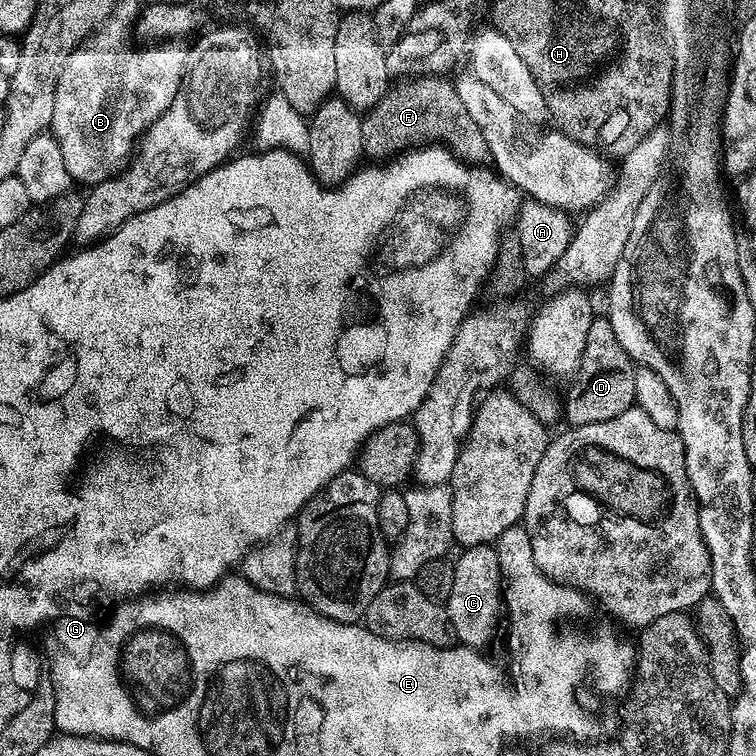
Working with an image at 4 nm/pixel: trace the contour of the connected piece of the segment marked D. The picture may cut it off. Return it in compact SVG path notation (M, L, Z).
M597 315L590 322L590 330L586 334L586 346L582 349L582 358L580 366L574 373L576 381L572 384L572 389L568 392L568 398L562 402L562 410L565 419L568 418L568 424L575 426L577 424L593 424L594 422L604 422L606 418L612 418L625 412L627 408L636 404L636 361L632 360L622 350L622 342L614 338L614 326L610 326L607 315Z

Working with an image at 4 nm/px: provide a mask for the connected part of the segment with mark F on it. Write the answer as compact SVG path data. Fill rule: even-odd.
M417 76L389 87L381 100L362 116L364 156L372 162L387 162L413 148L443 146L457 160L480 166L489 159L486 138L478 130L470 110L458 98L455 83L444 76Z

